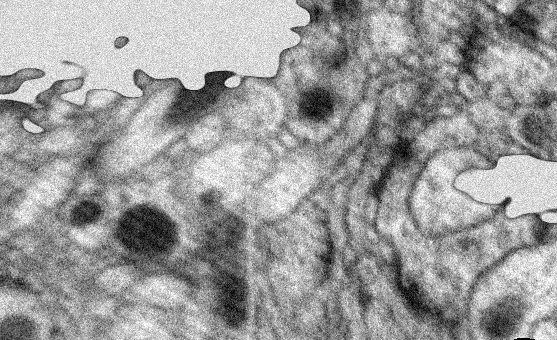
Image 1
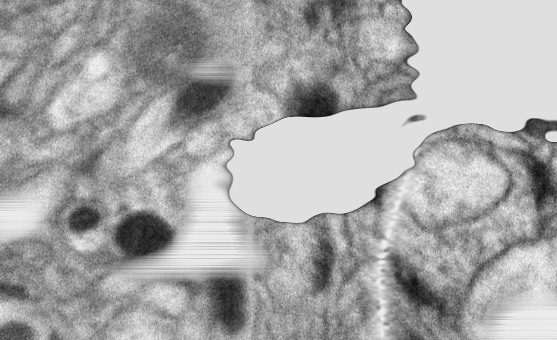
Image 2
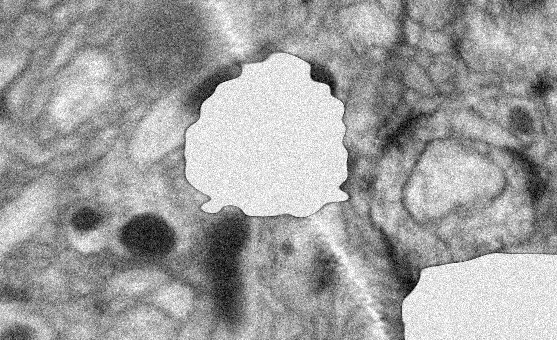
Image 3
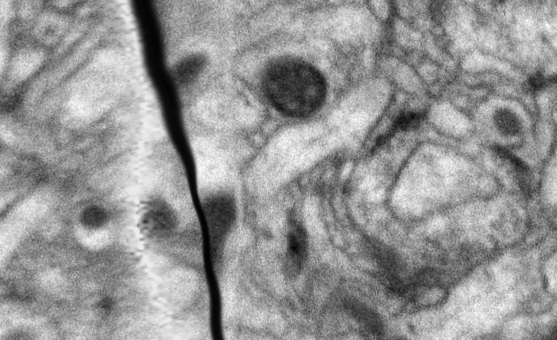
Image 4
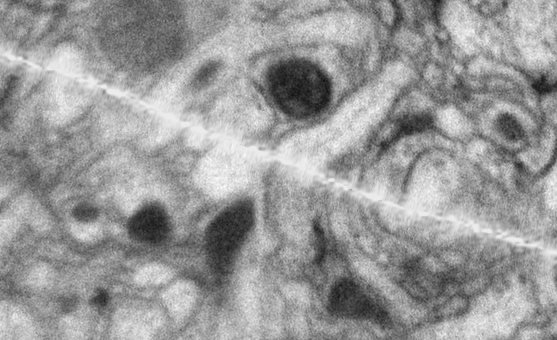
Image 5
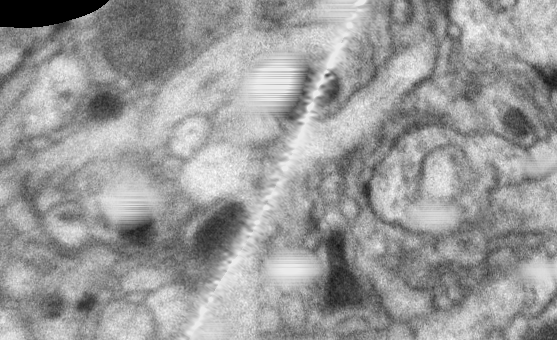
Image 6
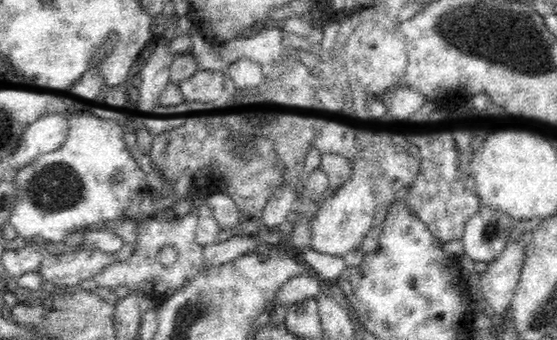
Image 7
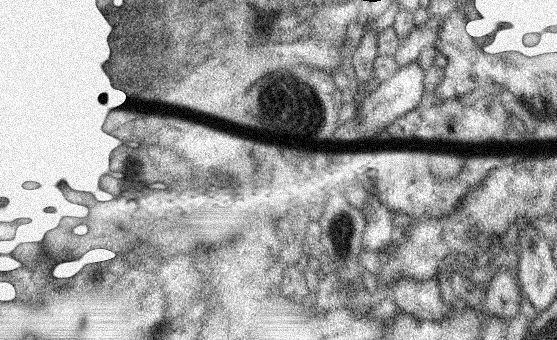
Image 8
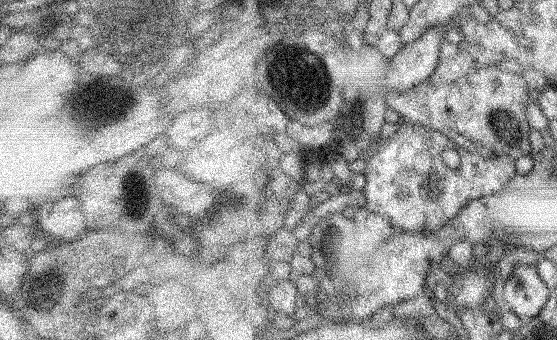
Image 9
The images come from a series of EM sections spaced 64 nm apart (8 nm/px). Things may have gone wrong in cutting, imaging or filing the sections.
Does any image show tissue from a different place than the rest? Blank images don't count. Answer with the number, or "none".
7

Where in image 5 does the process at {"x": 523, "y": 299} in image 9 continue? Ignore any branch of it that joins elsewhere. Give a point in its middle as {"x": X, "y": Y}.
{"x": 545, "y": 271}

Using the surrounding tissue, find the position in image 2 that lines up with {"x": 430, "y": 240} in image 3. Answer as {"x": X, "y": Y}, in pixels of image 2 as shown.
{"x": 434, "y": 241}

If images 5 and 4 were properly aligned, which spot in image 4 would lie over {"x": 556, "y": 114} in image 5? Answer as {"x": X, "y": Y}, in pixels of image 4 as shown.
{"x": 551, "y": 110}

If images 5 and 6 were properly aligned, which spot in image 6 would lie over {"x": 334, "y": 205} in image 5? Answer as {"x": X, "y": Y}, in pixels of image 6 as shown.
{"x": 330, "y": 197}

